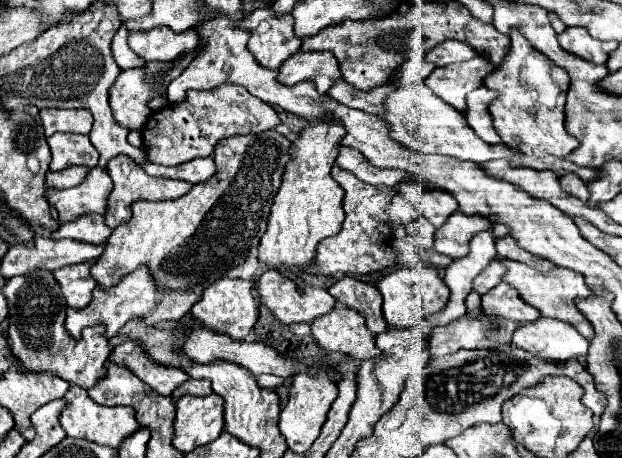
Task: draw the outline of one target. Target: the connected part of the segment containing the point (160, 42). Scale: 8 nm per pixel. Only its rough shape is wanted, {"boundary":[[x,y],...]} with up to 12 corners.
{"boundary":[[171,28],[129,32],[145,60],[169,62],[194,51],[197,32]]}

